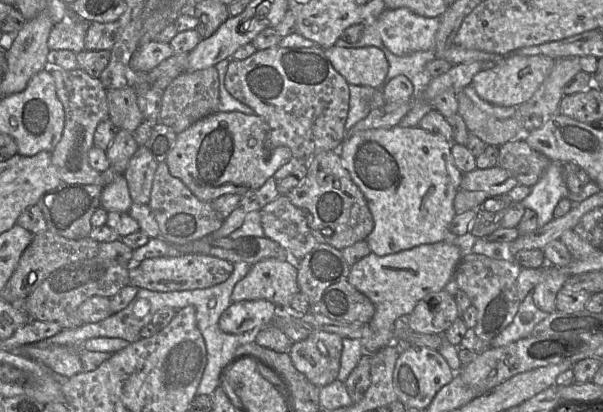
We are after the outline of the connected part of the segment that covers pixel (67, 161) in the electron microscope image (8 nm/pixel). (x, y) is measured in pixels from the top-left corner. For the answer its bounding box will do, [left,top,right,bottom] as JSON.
[47,63,109,184]

